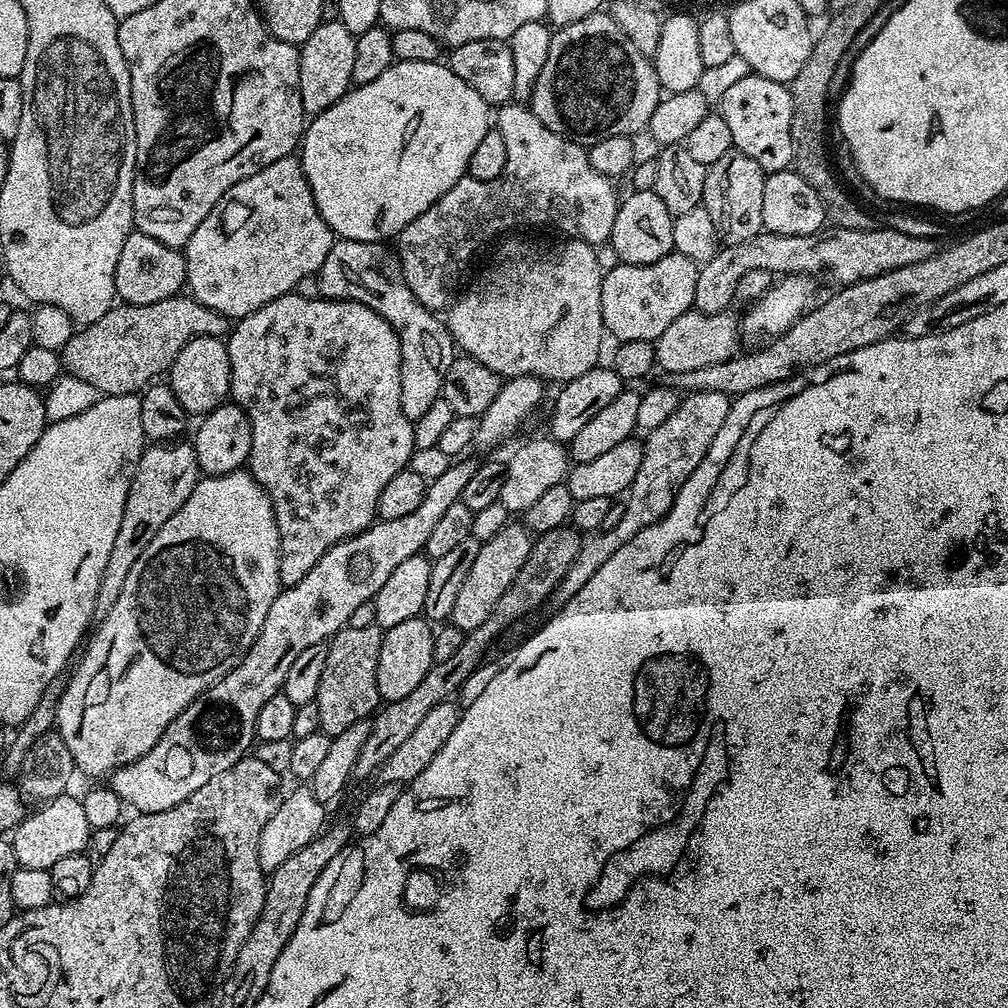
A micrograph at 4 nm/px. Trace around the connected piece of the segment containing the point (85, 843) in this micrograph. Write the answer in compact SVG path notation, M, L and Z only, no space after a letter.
M65 794L53 800L43 801L37 812L29 811L24 819L12 829L10 839L19 867L30 870L51 870L54 862L70 854L84 852L89 847L93 829L86 822L79 795Z

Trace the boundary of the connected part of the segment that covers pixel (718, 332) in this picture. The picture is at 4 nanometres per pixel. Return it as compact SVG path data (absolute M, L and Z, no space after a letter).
M695 310L682 314L682 318L674 318L666 330L654 341L654 364L664 374L685 372L686 370L702 370L702 366L714 366L714 362L726 362L737 355L742 341L742 324L729 310L718 314L706 314Z

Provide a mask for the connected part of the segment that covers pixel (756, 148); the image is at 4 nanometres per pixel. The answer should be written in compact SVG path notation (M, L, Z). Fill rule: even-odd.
M755 74L744 76L718 102L718 115L730 129L735 151L754 158L764 173L782 172L792 164L792 93L787 87L770 78Z

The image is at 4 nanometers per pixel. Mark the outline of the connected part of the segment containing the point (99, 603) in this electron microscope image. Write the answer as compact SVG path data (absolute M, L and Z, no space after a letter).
M156 442L145 447L140 455L134 478L130 482L130 494L126 494L122 526L118 526L114 547L110 550L109 560L106 561L106 570L102 570L102 582L98 582L98 598L94 602L94 617L97 621L104 620L106 614L110 614L142 550L146 550L146 546L154 542L158 530L166 526L166 522L184 505L186 498L190 498L194 486L202 479L195 447L191 443L180 443L184 442Z

